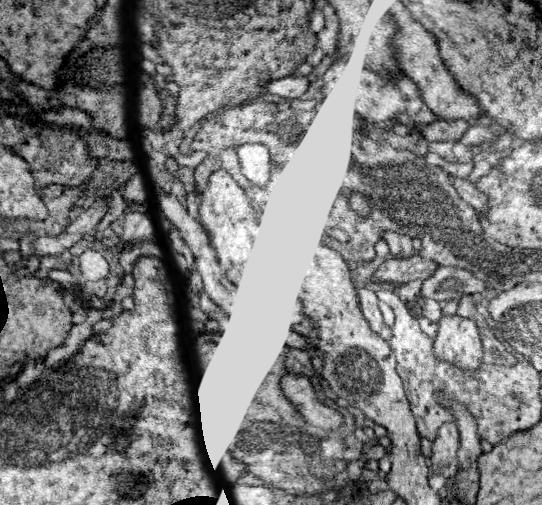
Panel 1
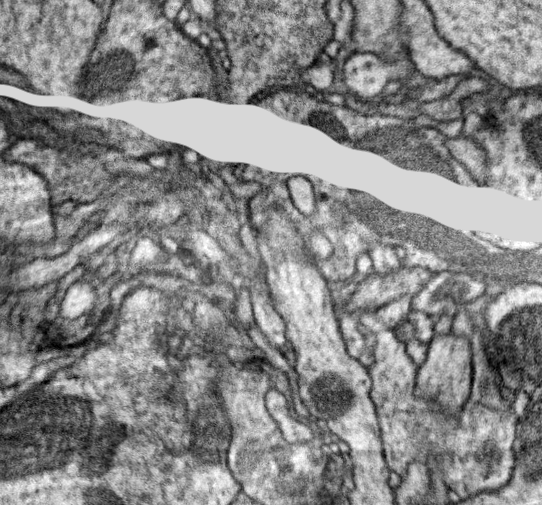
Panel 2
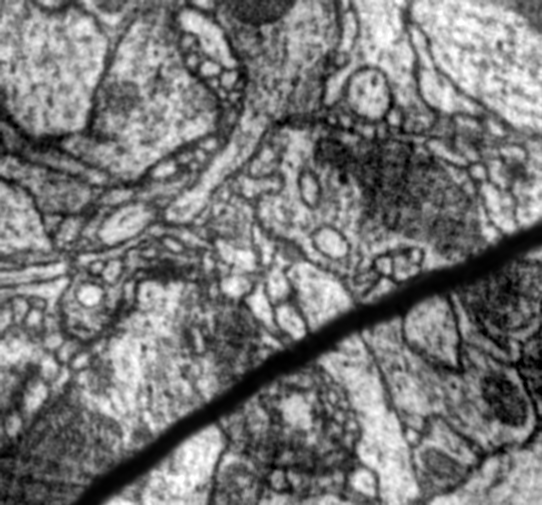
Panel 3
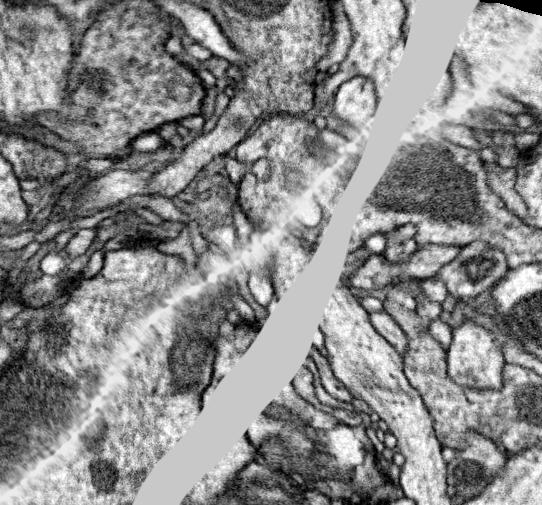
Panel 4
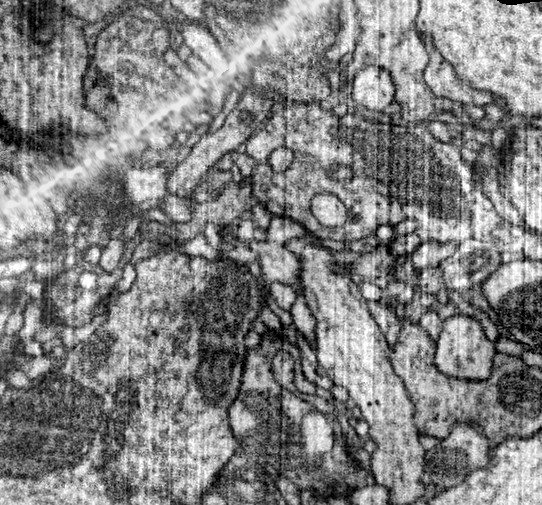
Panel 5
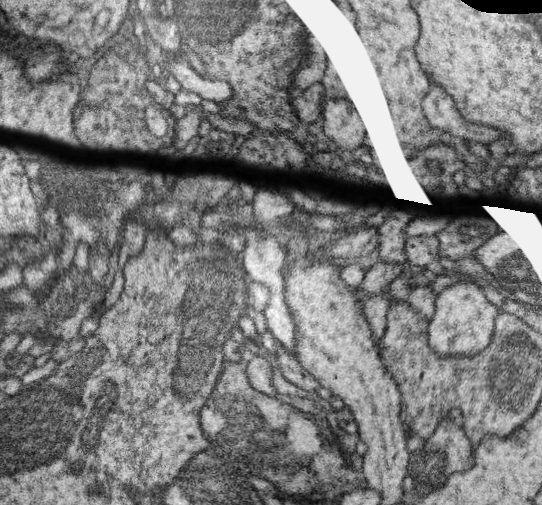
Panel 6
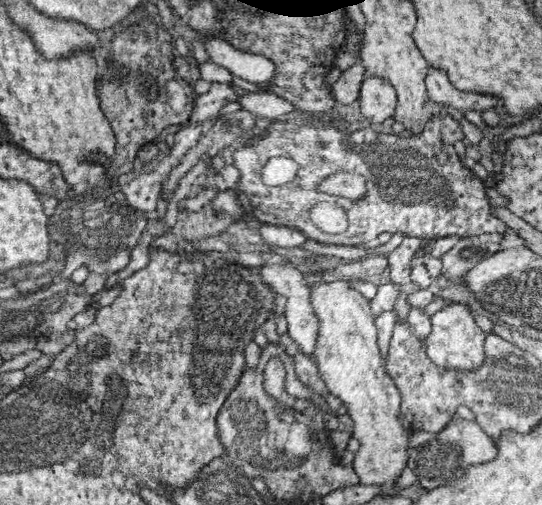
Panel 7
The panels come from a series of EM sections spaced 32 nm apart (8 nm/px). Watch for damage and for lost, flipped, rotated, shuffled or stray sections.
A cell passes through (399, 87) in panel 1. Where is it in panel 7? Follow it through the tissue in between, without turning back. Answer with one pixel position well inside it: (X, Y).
(377, 100)

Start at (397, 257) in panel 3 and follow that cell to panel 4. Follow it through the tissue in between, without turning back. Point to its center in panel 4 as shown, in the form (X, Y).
(396, 252)

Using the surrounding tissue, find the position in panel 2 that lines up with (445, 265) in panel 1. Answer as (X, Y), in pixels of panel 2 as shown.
(437, 271)

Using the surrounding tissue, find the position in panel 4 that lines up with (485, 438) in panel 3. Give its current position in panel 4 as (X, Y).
(511, 439)

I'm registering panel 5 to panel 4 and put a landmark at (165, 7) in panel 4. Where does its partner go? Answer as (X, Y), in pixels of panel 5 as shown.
(164, 16)

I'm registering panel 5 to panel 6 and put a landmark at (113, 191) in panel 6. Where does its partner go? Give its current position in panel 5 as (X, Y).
(132, 212)

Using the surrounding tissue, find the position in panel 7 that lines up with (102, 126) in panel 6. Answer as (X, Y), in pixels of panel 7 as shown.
(123, 100)

